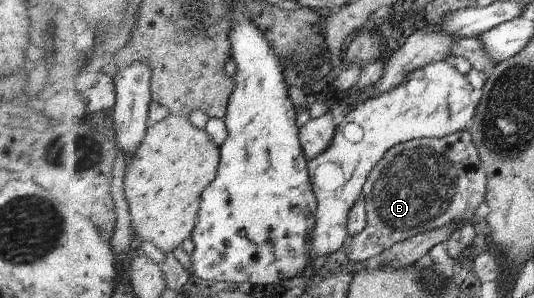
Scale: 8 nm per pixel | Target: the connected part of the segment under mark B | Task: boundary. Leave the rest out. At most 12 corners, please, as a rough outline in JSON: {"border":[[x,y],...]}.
{"border":[[469,131],[396,145],[365,183],[351,267],[472,223],[486,194]]}

